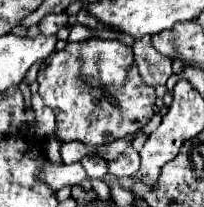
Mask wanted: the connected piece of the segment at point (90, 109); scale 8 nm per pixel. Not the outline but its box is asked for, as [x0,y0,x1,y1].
[38,37,156,147]

